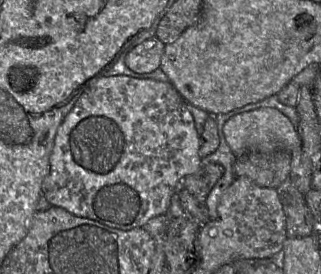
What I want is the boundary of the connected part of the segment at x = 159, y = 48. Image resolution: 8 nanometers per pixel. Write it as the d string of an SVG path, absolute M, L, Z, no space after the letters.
M156 37L127 48L124 54L126 66L136 73L149 73L160 67L165 45Z

